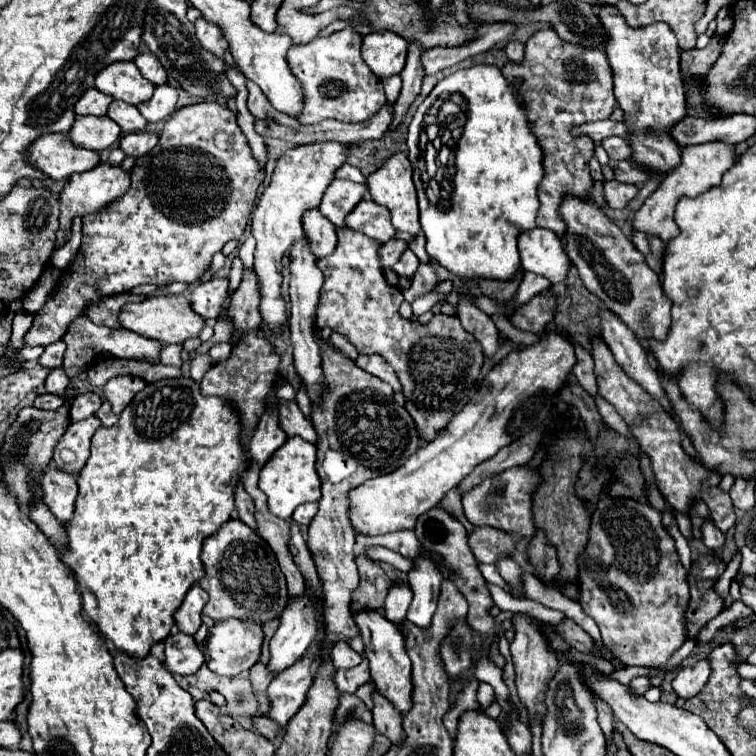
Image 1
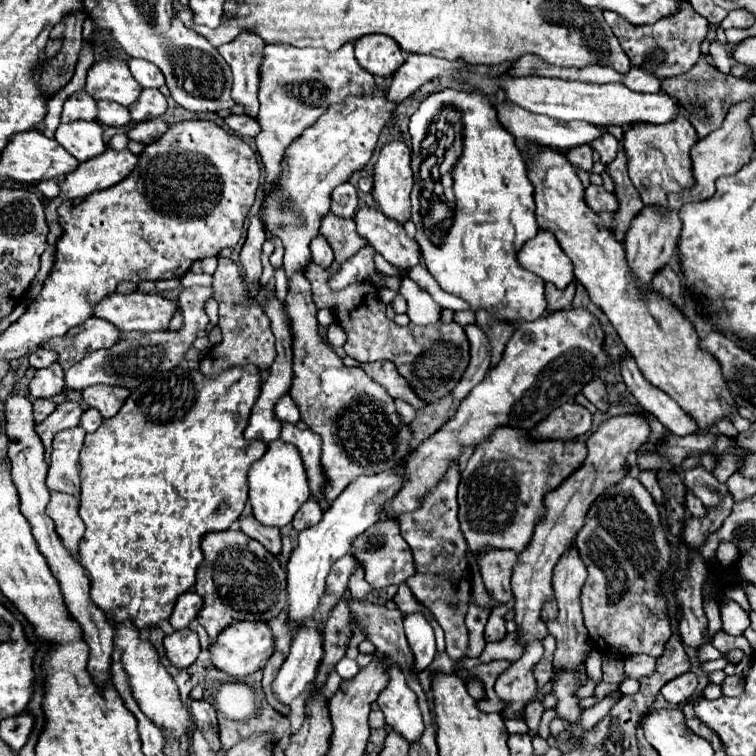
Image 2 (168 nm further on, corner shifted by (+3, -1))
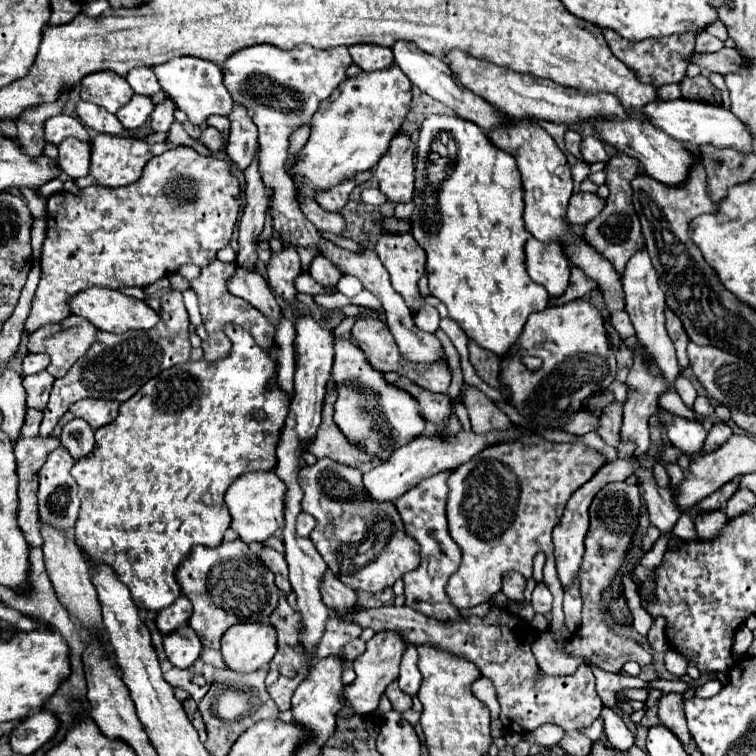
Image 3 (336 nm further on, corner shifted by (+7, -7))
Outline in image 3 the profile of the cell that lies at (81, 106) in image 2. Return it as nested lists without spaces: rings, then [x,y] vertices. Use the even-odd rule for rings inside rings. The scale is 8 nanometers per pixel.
[[[65,113],[47,119],[45,141],[51,141],[51,143],[59,145],[65,137],[77,137],[81,141],[89,141],[89,135],[87,135],[87,131],[85,131],[85,127],[81,125],[79,119],[71,117],[71,115],[65,115]]]

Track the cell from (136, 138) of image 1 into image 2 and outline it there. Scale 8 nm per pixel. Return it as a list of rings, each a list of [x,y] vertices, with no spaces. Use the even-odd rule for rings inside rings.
[[[161,117],[149,119],[149,121],[143,121],[143,123],[137,123],[137,125],[129,131],[129,139],[149,145],[149,143],[153,143],[155,139],[159,139],[167,129],[169,129],[169,125],[167,125],[165,119],[161,119]]]

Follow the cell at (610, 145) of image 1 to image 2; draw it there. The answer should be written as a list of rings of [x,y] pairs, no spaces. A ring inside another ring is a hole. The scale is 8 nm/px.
[[[603,133],[601,137],[597,137],[597,139],[591,143],[591,147],[599,153],[601,163],[603,163],[603,165],[607,165],[607,163],[611,163],[611,161],[617,157],[619,141],[617,141],[611,133]]]

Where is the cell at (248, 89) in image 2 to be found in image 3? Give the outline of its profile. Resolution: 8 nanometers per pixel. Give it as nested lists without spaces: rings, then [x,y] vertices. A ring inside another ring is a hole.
[[[237,103],[233,105],[233,113],[229,115],[229,119],[231,119],[231,135],[229,135],[227,153],[241,169],[247,169],[247,165],[253,161],[259,147],[257,127],[247,115],[247,109]]]

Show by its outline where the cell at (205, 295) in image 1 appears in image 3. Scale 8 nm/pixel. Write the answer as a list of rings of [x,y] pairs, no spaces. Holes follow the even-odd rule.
[[[167,291],[161,297],[161,321],[149,331],[129,331],[129,333],[105,333],[99,331],[97,343],[69,369],[69,373],[61,379],[55,379],[49,403],[43,411],[43,423],[39,435],[49,435],[59,419],[67,413],[69,405],[85,399],[85,397],[101,397],[101,399],[115,399],[127,401],[133,397],[149,379],[157,377],[161,371],[187,363],[191,353],[189,343],[189,315],[183,303],[183,295],[179,291]]]

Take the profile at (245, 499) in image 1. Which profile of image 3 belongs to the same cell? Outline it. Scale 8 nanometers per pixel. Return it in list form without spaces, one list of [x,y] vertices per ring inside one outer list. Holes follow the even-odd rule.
[[[263,545],[259,557],[261,557],[261,561],[275,573],[275,583],[277,583],[277,587],[279,587],[281,591],[289,593],[289,591],[291,591],[291,585],[289,585],[289,579],[287,579],[287,561],[285,561],[283,553],[277,553],[273,547]]]

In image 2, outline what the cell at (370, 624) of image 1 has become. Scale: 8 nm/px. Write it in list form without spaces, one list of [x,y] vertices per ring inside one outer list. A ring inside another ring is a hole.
[[[389,663],[389,685],[381,691],[377,703],[385,715],[385,723],[389,729],[399,733],[407,743],[415,743],[423,735],[423,719],[417,707],[415,693],[407,687],[403,673]]]

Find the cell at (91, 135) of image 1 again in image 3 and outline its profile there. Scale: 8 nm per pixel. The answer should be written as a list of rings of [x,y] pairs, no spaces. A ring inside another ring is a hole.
[[[67,137],[59,145],[59,165],[71,177],[85,177],[89,173],[89,159],[91,159],[91,145],[89,141],[77,141],[75,137]]]

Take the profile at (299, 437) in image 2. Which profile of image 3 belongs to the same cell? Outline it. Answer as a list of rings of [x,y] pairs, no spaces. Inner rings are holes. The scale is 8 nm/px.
[[[319,459],[317,473],[309,471],[311,469],[303,469],[303,473],[299,473],[299,485],[305,493],[301,505],[305,513],[317,519],[311,541],[339,581],[355,591],[379,593],[407,571],[417,569],[421,561],[419,545],[405,535],[395,503],[369,501],[361,485],[359,469],[339,465],[331,459]]]

